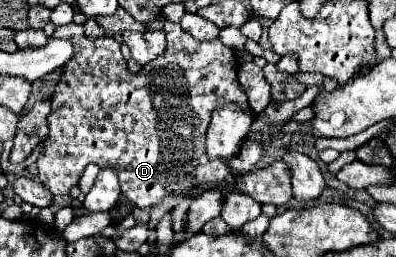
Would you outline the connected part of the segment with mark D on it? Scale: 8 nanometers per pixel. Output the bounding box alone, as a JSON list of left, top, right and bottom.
[35,20,261,232]

